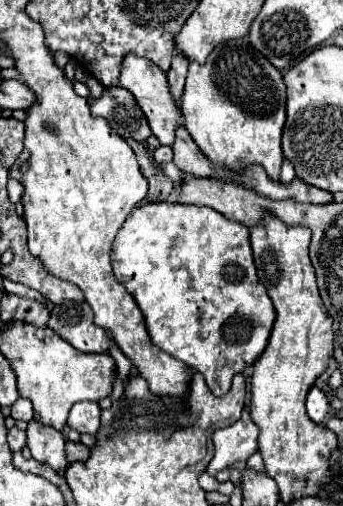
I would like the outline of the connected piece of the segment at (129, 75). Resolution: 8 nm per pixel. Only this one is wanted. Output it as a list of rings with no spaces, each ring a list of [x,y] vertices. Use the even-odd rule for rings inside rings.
[[[129,55],[123,61],[123,69],[121,69],[121,87],[129,89],[137,103],[141,103],[141,109],[151,125],[153,135],[161,141],[161,145],[173,145],[175,141],[175,131],[181,127],[181,109],[173,103],[173,95],[171,95],[171,87],[167,81],[167,73],[163,69],[159,69],[153,61],[149,59],[141,59],[137,55]]]

